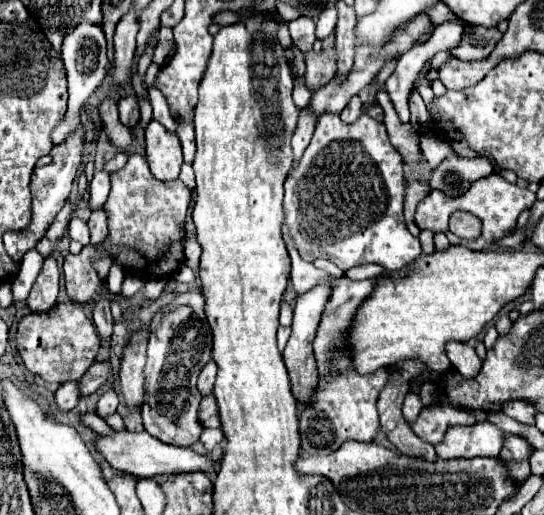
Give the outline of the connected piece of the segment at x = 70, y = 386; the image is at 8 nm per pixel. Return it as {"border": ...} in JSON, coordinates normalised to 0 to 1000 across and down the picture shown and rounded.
{"border":[[[121,742],[121,746],[114,746],[114,750],[103,757],[99,777],[103,777],[107,800],[129,800],[129,796],[143,784],[143,777],[147,777],[143,742]]]}

